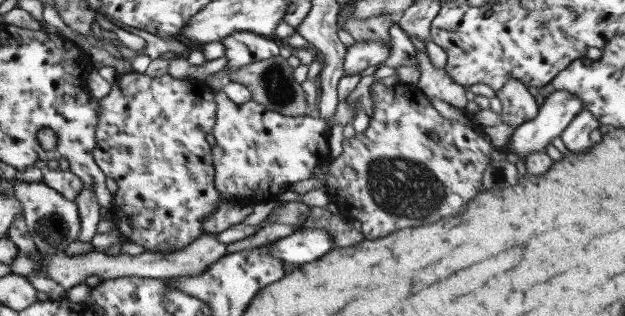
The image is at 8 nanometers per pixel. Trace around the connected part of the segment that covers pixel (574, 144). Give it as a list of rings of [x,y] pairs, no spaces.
[[[583,108],[574,119],[570,121],[568,127],[561,132],[561,138],[566,147],[571,152],[586,151],[592,146],[593,141],[590,140],[590,133],[599,127],[598,120],[594,118],[594,114],[590,110]]]

